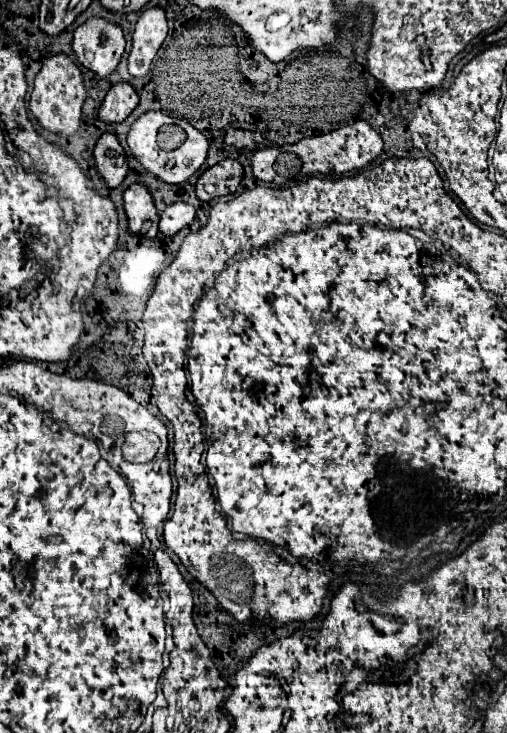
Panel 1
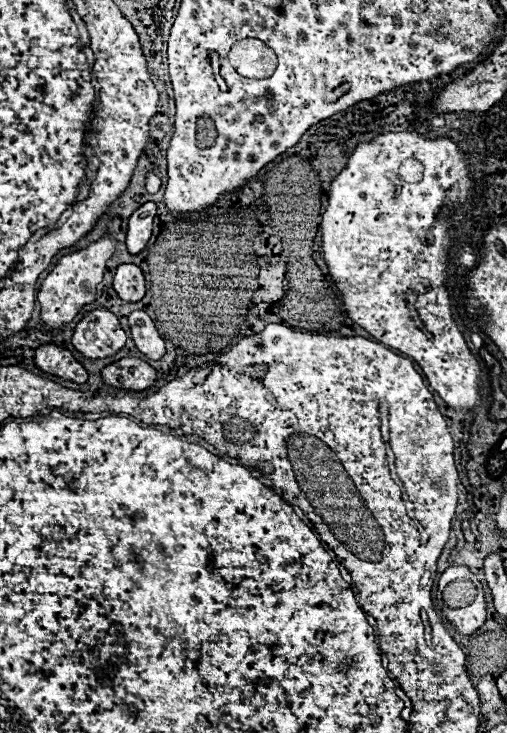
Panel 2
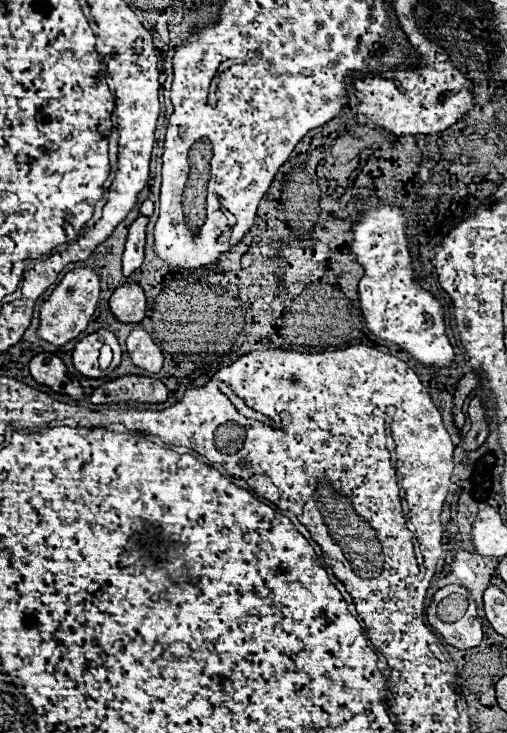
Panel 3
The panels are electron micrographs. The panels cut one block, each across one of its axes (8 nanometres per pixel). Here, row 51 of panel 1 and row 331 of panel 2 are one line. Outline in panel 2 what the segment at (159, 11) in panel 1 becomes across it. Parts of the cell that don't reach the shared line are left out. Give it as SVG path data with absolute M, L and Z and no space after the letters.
M134 310L128 316L132 340L136 342L138 350L152 360L160 360L164 356L164 340L158 334L152 318L144 310Z

